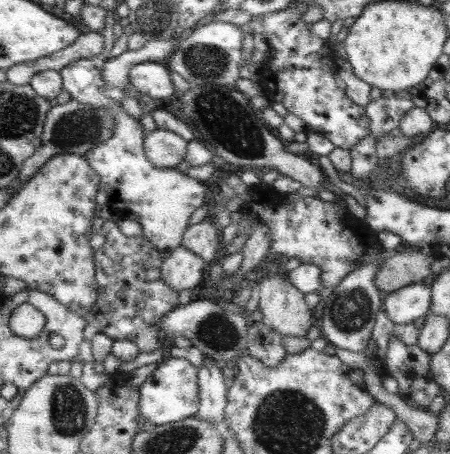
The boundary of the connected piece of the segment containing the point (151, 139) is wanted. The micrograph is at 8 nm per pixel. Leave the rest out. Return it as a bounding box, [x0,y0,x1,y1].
[144,128,187,168]

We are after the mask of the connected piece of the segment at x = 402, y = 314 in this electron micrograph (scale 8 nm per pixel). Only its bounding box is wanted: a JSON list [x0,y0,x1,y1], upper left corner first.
[381,281,430,324]

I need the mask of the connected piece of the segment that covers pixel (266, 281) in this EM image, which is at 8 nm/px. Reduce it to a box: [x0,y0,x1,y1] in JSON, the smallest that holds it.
[257,271,311,337]

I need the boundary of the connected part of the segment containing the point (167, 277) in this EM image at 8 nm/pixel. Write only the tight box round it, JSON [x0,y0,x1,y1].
[162,245,204,291]

